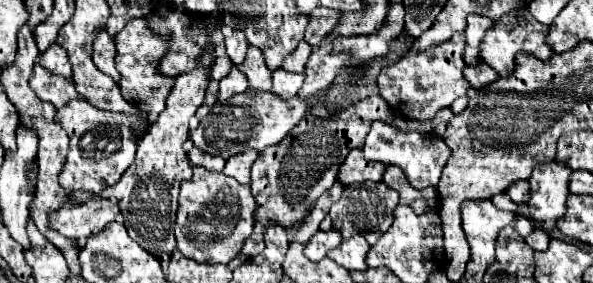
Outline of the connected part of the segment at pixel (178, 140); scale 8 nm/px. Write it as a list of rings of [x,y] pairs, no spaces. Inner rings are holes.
[[[205,46],[203,54],[197,58],[195,70],[183,72],[175,78],[175,86],[167,98],[167,108],[159,114],[157,122],[149,124],[147,132],[139,140],[137,158],[127,168],[127,172],[121,176],[121,180],[101,194],[91,192],[73,192],[71,196],[79,200],[89,198],[109,198],[119,204],[121,214],[125,218],[125,226],[129,236],[143,248],[151,250],[151,254],[163,256],[171,254],[175,250],[175,236],[173,236],[173,222],[177,214],[177,194],[179,184],[193,174],[193,166],[189,162],[187,152],[183,150],[183,144],[189,140],[189,118],[195,114],[199,104],[203,102],[205,88],[209,84],[209,72],[213,62],[213,46]]]

